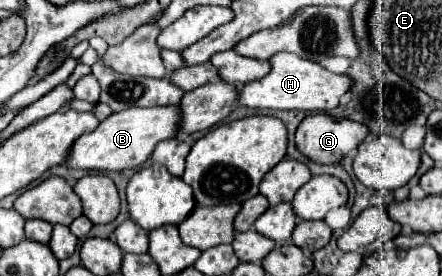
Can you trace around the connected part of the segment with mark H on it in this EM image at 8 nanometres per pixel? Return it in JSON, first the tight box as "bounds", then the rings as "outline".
{"bounds":[237,53,351,111],"outline":[[[275,53],[269,59],[271,71],[259,79],[245,83],[239,89],[237,103],[251,109],[301,109],[301,111],[327,111],[341,103],[341,97],[349,91],[351,79],[347,75],[335,75],[323,69],[315,61],[301,59],[293,53]]]}

